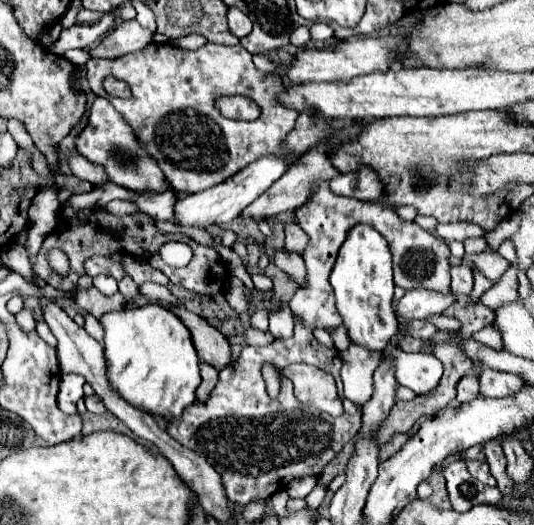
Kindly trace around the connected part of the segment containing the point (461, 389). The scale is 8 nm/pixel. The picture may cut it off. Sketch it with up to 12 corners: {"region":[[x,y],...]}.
{"region":[[465,374],[457,384],[457,402],[479,394],[479,380]]}

